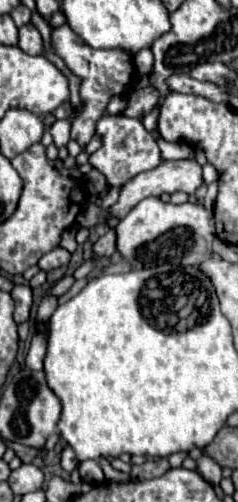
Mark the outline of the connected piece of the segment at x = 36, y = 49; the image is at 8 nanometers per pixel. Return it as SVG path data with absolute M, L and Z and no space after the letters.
M26 24L20 28L20 42L18 46L26 52L26 54L42 54L44 52L44 42L40 32L36 30L34 24Z

